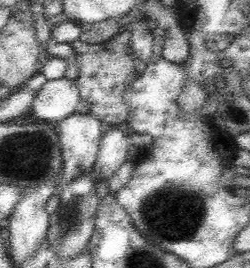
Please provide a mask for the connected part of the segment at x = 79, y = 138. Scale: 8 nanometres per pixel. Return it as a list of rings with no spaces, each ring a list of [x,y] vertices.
[[[93,113],[69,114],[59,122],[58,141],[62,150],[63,170],[60,188],[85,174],[95,164],[102,136],[113,125],[101,122]]]

